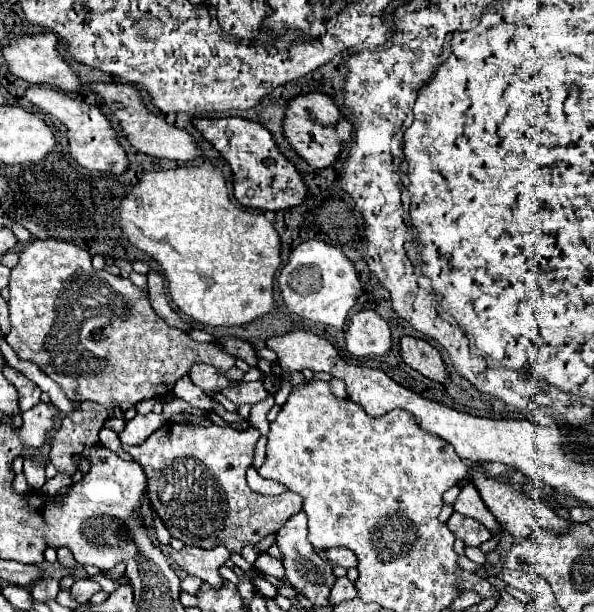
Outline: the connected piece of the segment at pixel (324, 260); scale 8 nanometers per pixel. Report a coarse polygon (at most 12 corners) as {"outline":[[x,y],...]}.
{"outline":[[324,240],[296,246],[278,276],[290,312],[344,326],[362,292]]}

